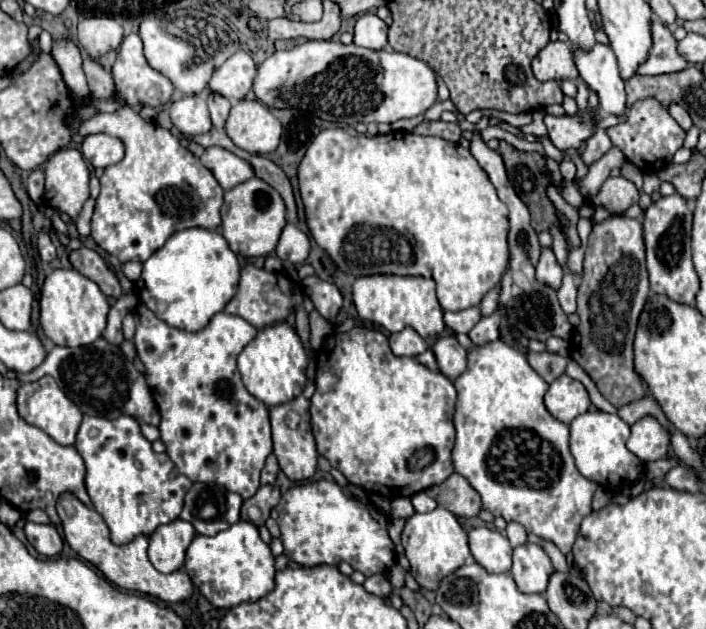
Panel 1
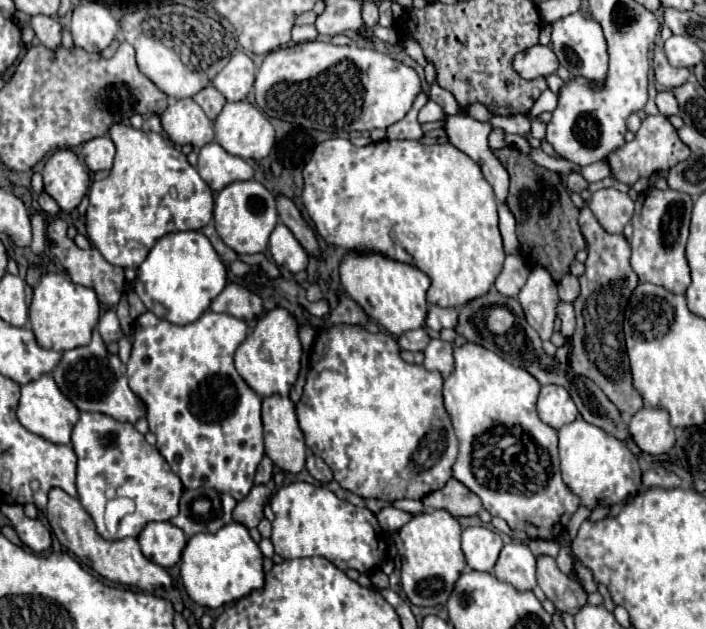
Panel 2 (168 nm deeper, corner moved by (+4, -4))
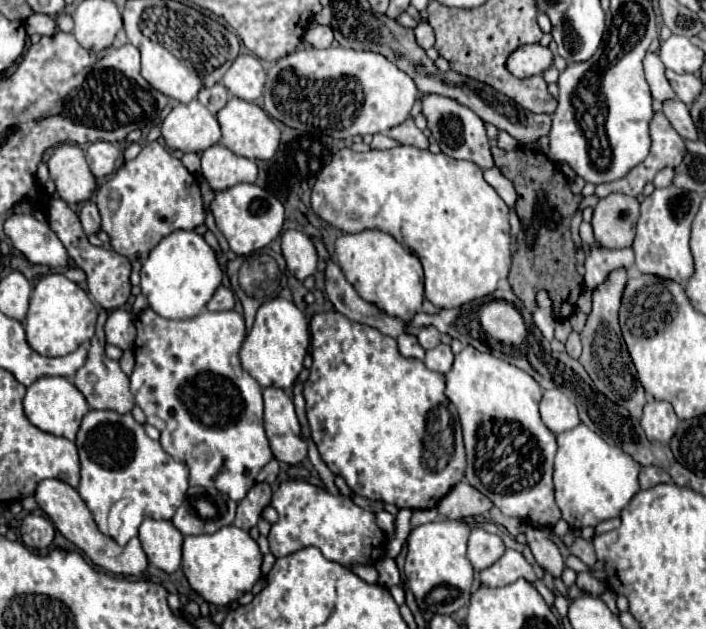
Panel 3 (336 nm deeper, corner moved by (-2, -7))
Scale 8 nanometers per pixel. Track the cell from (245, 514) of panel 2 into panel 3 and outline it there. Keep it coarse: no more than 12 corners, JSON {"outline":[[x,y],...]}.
{"outline":[[256,483],[238,503],[234,525],[250,531],[272,501],[268,483]]}

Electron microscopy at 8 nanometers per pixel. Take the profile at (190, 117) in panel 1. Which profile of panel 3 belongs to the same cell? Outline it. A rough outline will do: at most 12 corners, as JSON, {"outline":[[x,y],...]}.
{"outline":[[200,101],[178,103],[162,121],[168,147],[206,151],[220,125]]}

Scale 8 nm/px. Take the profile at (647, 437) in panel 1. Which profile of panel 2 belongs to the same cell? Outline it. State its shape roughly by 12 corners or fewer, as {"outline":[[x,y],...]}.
{"outline":[[642,408],[630,422],[632,440],[648,454],[676,442],[670,416]]}

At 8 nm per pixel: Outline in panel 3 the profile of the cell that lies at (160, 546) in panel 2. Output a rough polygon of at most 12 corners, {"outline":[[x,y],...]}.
{"outline":[[144,519],[138,539],[166,573],[182,563],[184,535],[172,521]]}

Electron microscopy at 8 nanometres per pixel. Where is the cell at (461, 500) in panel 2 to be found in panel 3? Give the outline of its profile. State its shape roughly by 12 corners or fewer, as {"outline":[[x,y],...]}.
{"outline":[[460,481],[440,503],[448,519],[476,517],[492,501]]}

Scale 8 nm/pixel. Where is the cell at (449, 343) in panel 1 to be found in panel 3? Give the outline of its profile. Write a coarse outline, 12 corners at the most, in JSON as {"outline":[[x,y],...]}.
{"outline":[[440,343],[426,351],[428,369],[446,373],[452,369],[454,353]]}

